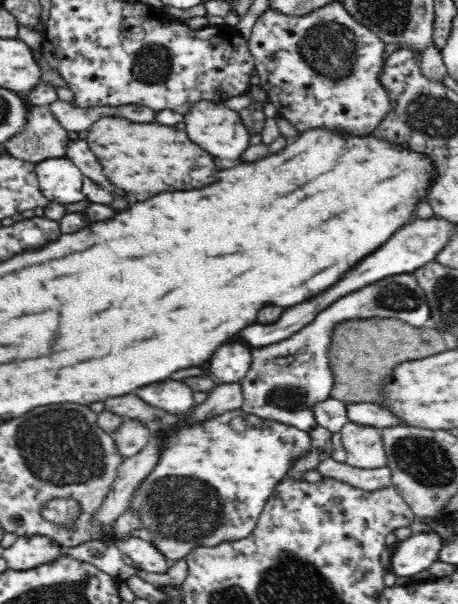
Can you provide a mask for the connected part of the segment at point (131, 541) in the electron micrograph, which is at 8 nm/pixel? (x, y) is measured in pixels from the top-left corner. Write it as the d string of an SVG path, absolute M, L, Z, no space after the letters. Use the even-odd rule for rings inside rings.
M127 535L120 538L115 546L123 555L127 555L139 570L165 573L169 568L165 556L142 536Z

